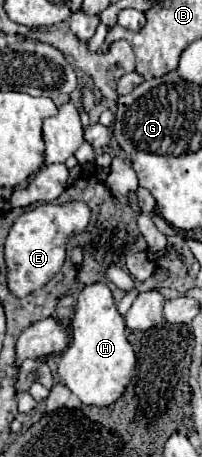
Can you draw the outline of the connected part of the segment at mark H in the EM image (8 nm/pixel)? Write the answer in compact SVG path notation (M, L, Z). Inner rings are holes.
M95 282L91 286L85 286L77 298L77 308L75 308L75 316L71 320L71 342L67 346L67 350L61 354L59 360L59 376L61 382L83 402L83 404L95 404L95 406L107 406L113 404L125 390L125 386L131 382L131 378L135 376L135 350L131 346L131 342L127 340L127 326L125 326L125 318L119 314L115 302L113 302L113 294L109 290L109 286L105 282Z

